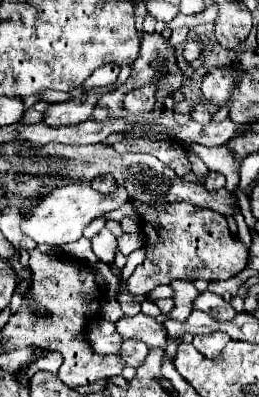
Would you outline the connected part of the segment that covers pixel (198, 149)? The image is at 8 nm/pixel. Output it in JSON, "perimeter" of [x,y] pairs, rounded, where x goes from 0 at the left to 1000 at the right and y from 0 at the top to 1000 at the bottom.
{"perimeter":[[[710,360],[710,365],[741,385],[757,385],[803,416],[803,426],[857,436],[873,446],[873,481],[903,486],[903,476],[919,471],[919,416],[903,416],[903,406],[888,401],[888,380],[865,365],[849,370],[788,370],[764,360]]]}

